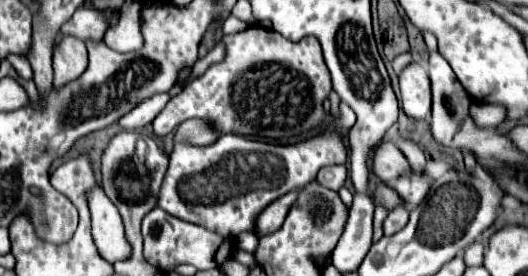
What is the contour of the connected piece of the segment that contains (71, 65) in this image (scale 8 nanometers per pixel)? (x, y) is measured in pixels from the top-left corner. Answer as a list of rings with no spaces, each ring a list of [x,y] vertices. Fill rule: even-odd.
[[[63,37],[53,49],[53,83],[57,87],[71,79],[77,79],[87,69],[87,49],[81,39]]]

